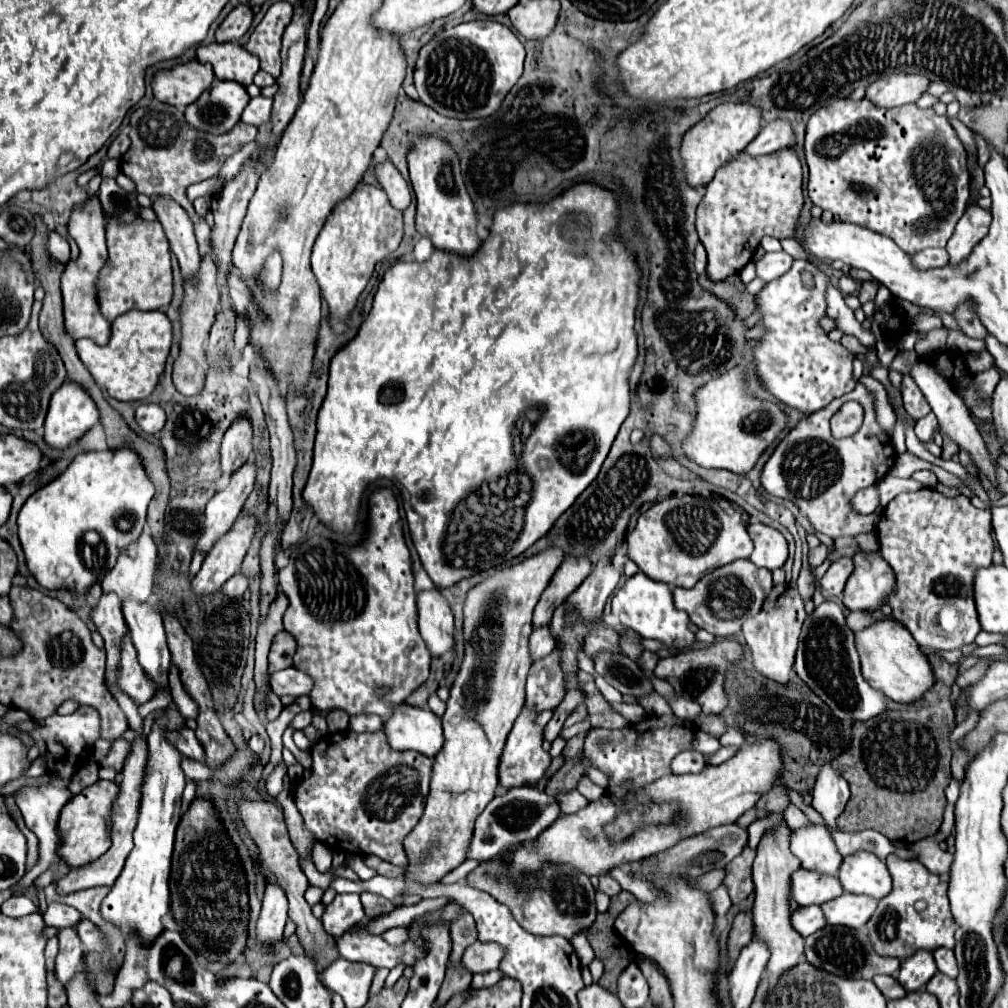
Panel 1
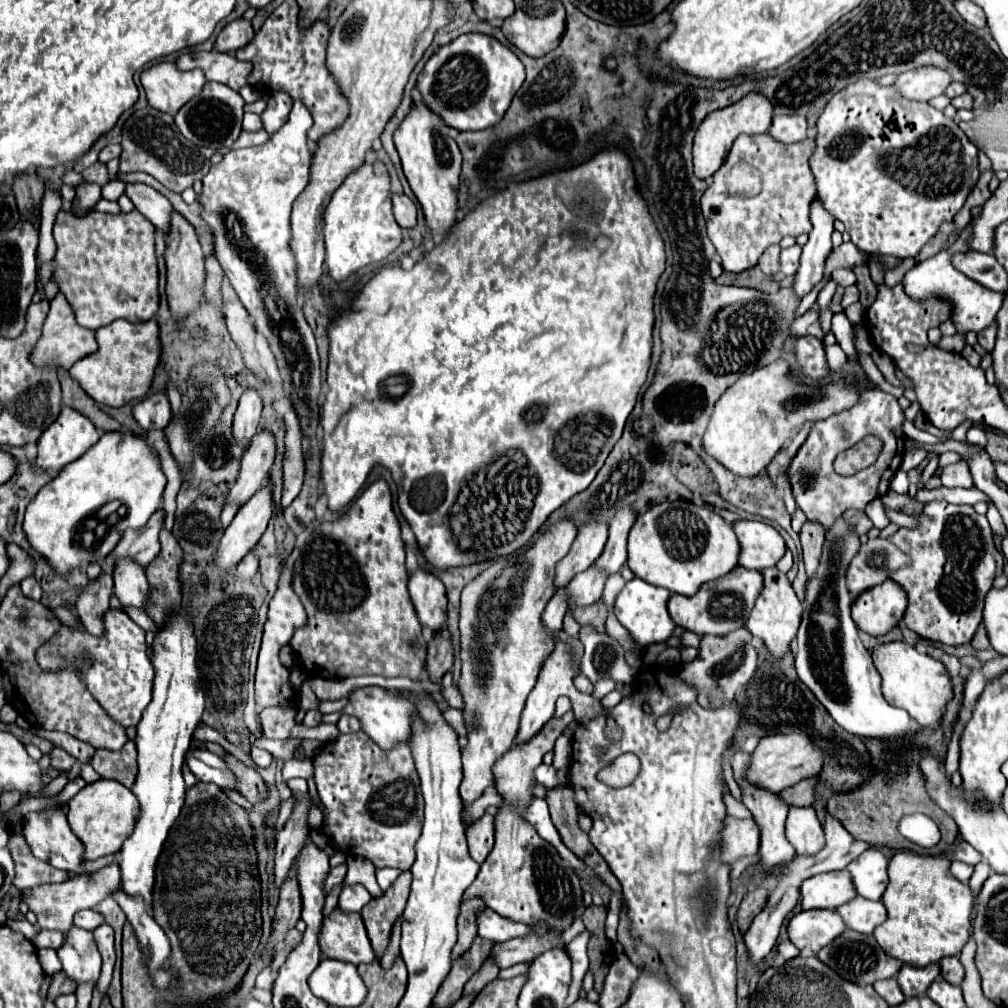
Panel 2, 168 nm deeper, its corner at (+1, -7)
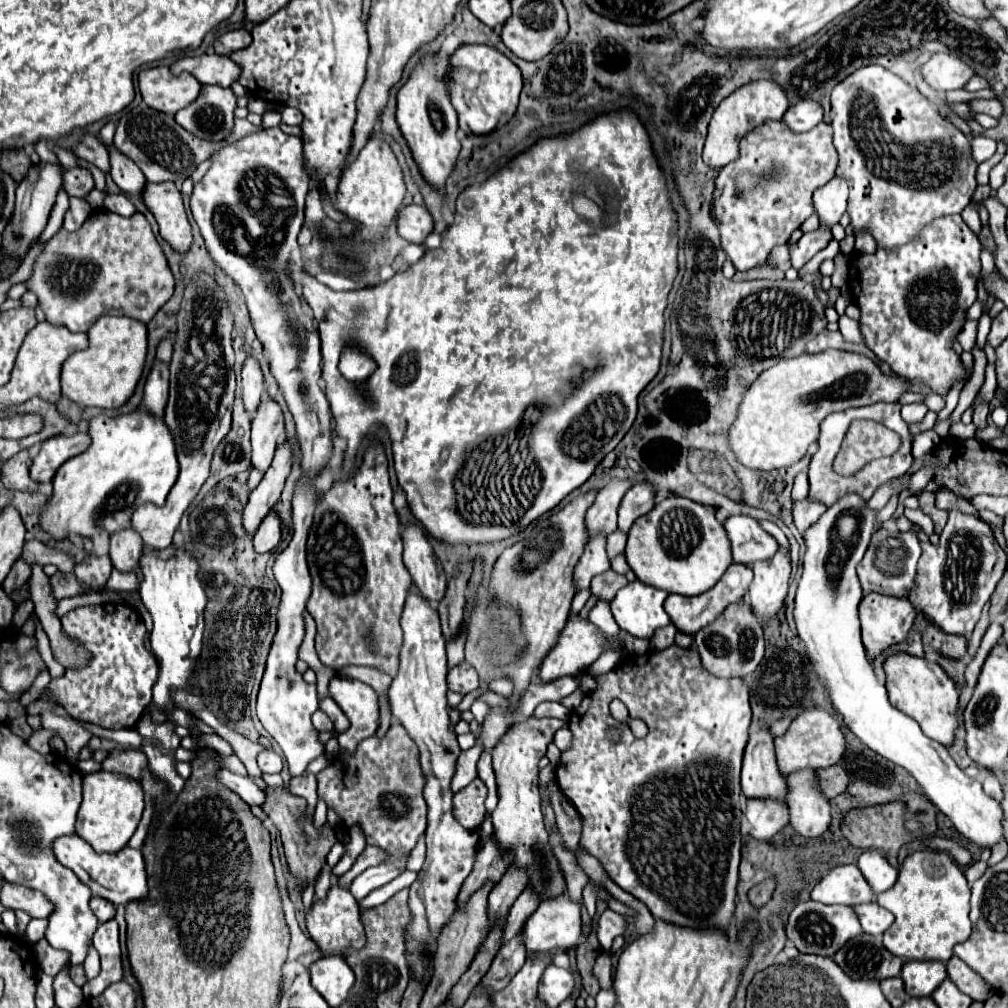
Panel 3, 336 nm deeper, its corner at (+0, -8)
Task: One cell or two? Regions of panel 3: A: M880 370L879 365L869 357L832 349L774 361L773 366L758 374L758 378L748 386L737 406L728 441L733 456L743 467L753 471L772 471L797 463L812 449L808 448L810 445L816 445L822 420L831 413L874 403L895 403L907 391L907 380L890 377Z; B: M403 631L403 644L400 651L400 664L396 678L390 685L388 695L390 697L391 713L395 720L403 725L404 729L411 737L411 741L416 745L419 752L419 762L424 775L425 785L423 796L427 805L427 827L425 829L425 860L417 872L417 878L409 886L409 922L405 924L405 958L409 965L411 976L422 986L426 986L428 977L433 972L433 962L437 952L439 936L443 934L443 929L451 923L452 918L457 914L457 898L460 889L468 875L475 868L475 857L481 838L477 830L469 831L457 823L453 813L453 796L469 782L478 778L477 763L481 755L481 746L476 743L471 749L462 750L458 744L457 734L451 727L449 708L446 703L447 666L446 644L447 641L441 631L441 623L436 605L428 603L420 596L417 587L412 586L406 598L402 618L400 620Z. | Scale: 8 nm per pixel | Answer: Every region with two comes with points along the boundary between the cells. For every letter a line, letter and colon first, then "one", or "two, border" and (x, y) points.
A: one
B: two, border (462, 750), (457, 756), (455, 772), (449, 785), (454, 794)

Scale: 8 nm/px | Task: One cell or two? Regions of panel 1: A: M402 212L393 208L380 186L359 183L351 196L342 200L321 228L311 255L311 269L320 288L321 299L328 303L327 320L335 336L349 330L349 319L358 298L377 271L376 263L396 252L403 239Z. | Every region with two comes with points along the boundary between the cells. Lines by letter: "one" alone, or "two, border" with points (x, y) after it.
A: one

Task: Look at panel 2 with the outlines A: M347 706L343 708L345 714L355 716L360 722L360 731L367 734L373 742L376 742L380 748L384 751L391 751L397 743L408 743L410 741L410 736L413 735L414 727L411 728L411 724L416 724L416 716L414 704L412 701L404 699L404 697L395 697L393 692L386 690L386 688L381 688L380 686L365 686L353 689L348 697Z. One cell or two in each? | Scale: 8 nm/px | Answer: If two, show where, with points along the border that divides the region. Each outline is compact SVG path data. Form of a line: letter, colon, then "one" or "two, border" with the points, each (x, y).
A: one

